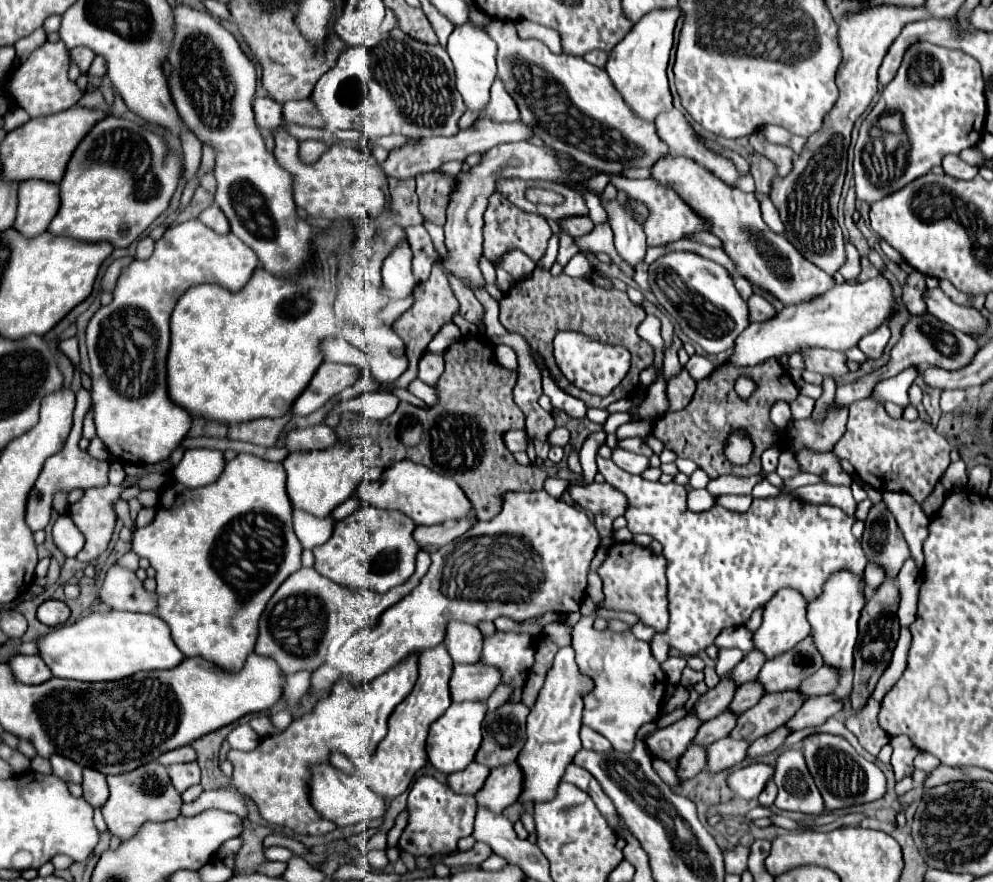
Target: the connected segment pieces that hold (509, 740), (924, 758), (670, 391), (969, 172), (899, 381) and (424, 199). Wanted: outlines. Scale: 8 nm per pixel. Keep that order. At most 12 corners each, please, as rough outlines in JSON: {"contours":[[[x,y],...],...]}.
{"contours":[[[503,703],[483,721],[475,761],[495,769],[525,745],[529,707]],[[931,753],[915,757],[915,769],[929,773],[939,761]],[[681,369],[667,381],[669,411],[687,407],[697,381]],[[959,155],[943,159],[943,171],[951,177],[973,179],[977,167],[959,159]],[[917,367],[881,381],[871,397],[879,403],[909,405],[907,389],[917,377]],[[439,171],[417,175],[425,221],[443,225],[455,177]]]}

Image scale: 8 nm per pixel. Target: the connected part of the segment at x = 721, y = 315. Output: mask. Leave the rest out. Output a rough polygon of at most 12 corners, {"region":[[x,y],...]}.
{"region":[[675,251],[649,267],[651,293],[705,353],[749,325],[717,263]]}

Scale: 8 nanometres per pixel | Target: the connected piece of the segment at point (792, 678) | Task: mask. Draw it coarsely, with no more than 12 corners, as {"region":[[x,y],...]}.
{"region":[[807,635],[769,659],[759,681],[771,691],[799,687],[823,665]]}

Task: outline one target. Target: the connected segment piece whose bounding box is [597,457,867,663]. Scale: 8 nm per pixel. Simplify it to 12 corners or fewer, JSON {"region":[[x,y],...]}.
{"region":[[597,457],[627,529],[663,545],[663,663],[707,649],[783,587],[863,575],[855,517],[793,495],[687,509]]}

